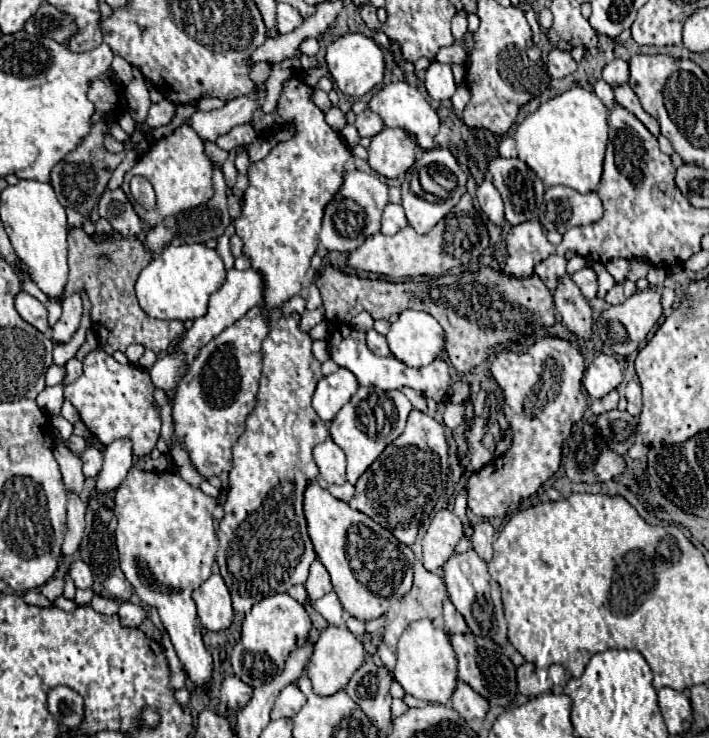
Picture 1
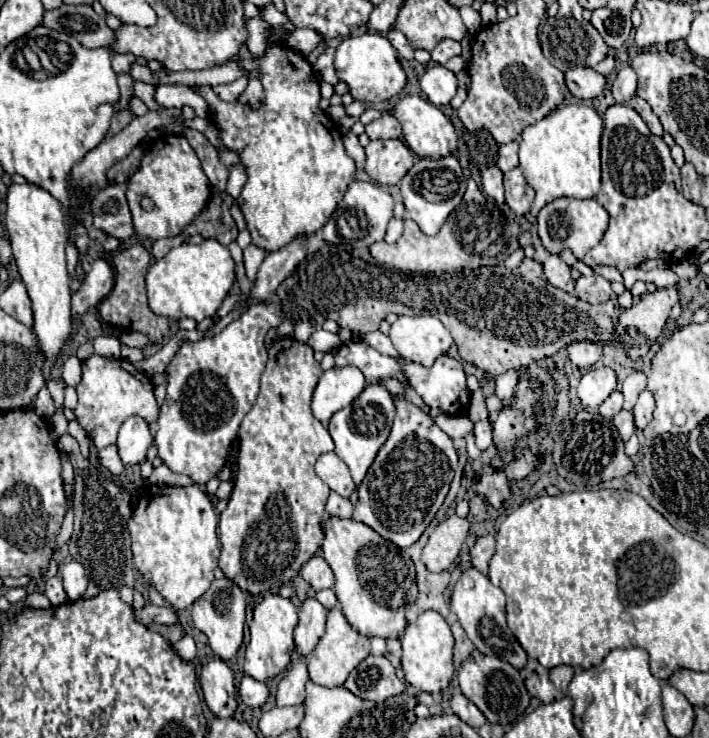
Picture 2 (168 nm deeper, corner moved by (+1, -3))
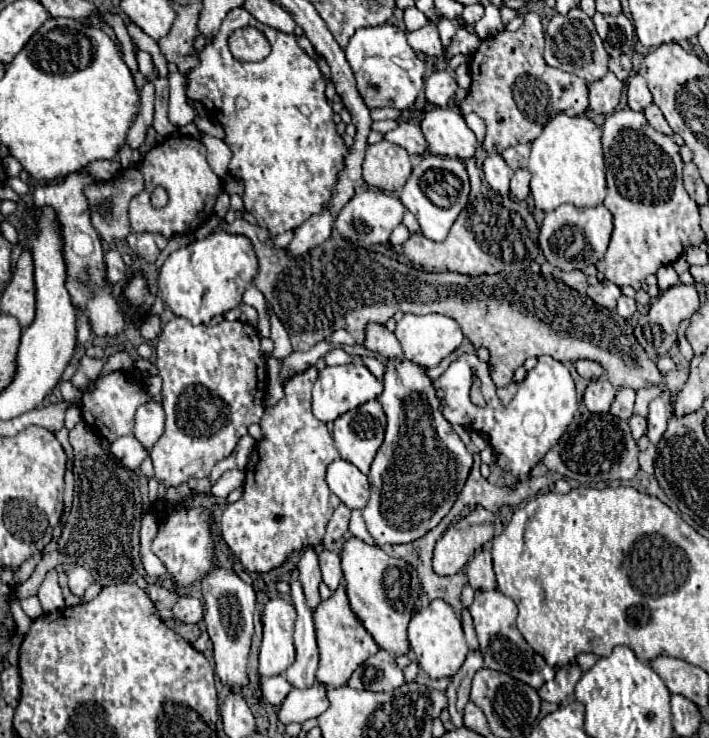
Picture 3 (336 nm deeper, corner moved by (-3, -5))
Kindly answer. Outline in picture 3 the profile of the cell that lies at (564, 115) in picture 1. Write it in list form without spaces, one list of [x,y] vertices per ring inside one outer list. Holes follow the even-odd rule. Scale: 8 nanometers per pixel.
[[[560,113],[544,127],[542,135],[532,141],[528,171],[532,175],[530,191],[538,209],[548,213],[562,203],[572,203],[576,207],[596,207],[604,201],[606,169],[600,135],[600,127],[588,117],[568,117],[566,113]]]

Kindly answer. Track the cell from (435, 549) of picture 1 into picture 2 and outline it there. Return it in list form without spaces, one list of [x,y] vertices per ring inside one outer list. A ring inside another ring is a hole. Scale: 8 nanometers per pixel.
[[[452,515],[434,527],[422,551],[422,563],[428,571],[440,573],[450,569],[468,535],[468,527],[468,519],[460,519],[458,515]]]

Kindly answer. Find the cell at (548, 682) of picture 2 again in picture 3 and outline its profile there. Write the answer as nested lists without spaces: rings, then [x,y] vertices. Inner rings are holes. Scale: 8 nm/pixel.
[[[572,663],[559,669],[552,681],[546,682],[538,694],[543,701],[551,703],[562,703],[569,695],[574,693],[574,688],[582,671],[578,663]]]

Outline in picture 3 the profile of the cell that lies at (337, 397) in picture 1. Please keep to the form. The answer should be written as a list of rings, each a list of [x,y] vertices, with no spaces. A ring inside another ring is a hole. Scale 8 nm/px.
[[[350,363],[342,367],[324,367],[318,373],[318,381],[314,383],[314,389],[312,389],[312,411],[316,419],[324,423],[332,423],[336,417],[340,417],[342,413],[350,409],[356,409],[364,401],[372,401],[380,397],[380,393],[382,393],[382,383],[362,363],[360,365]]]

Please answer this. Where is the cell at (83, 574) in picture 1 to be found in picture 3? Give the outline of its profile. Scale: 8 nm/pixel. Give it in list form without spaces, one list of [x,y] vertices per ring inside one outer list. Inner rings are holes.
[[[74,567],[72,571],[68,571],[68,587],[74,595],[82,597],[92,581],[94,581],[94,577],[84,567]]]

